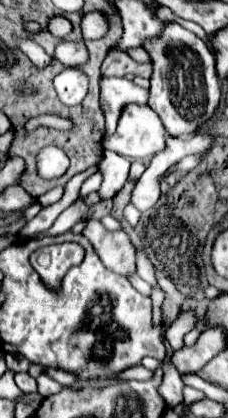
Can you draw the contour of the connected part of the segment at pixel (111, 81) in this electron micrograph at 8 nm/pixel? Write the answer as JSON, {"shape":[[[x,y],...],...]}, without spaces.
{"shape":[[[125,77],[101,78],[101,107],[107,119],[105,135],[115,132],[117,121],[123,113],[123,109],[131,103],[147,103],[149,89],[135,85]]]}

